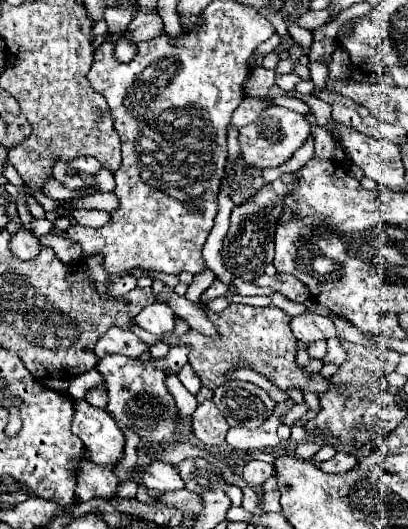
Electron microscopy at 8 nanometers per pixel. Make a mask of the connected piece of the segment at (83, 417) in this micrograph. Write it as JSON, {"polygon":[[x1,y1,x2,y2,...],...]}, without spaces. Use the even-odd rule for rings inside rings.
{"polygon":[[76,399,72,433,78,435,92,451,94,463,108,465,122,459,124,433,104,409,94,407,84,399]]}

